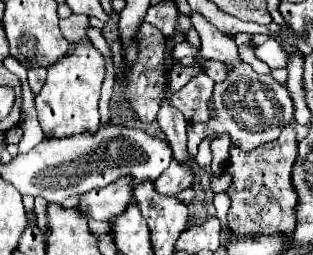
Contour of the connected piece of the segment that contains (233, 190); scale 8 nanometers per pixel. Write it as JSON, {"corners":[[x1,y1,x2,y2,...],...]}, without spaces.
{"corners":[[283,127,275,141,269,141,257,151,241,151,239,147,229,147,229,157,225,161,225,171,231,175,231,185,225,191,231,199,227,213,229,229,239,235,283,235,293,239,295,231,295,207,297,191,291,181,293,163,297,159,297,139,295,129]]}

